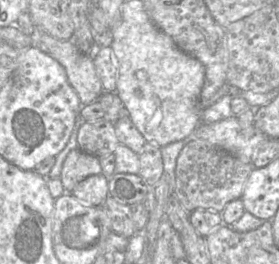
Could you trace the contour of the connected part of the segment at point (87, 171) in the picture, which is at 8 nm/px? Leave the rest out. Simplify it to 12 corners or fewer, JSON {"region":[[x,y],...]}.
{"region":[[76,148],[60,178],[71,193],[80,181],[101,173],[100,159]]}

